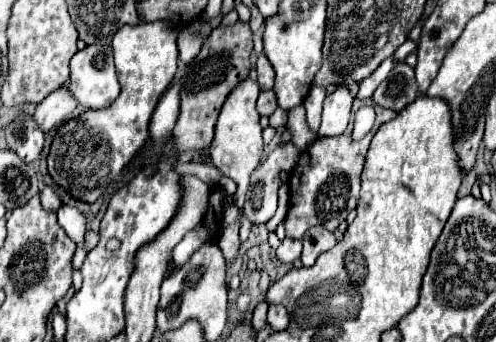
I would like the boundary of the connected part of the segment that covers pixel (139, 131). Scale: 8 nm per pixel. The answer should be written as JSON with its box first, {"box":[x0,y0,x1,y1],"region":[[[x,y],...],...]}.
{"box":[49,21,179,203],"region":[[[153,21],[153,23],[137,23],[137,25],[123,25],[113,36],[114,64],[121,86],[119,97],[113,101],[111,107],[101,111],[85,111],[83,115],[67,121],[57,131],[51,151],[49,151],[49,173],[53,181],[71,193],[75,199],[85,203],[97,201],[107,185],[111,185],[123,171],[123,167],[135,157],[135,153],[145,145],[149,139],[149,119],[151,113],[161,97],[161,93],[169,87],[177,71],[177,35],[179,29],[167,21]]]}

